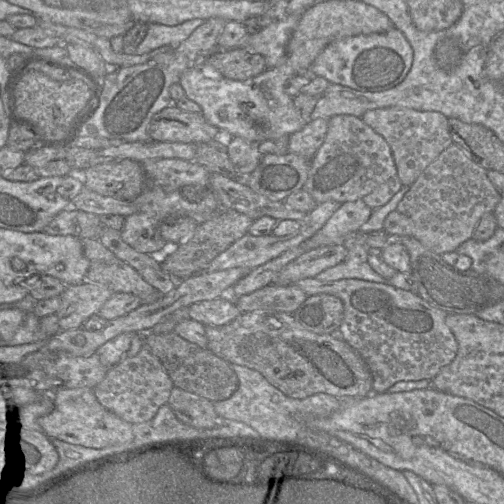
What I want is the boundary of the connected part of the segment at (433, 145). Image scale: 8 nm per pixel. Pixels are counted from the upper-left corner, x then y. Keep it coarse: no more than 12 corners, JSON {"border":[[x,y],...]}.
{"border":[[405,107],[362,120],[390,146],[402,185],[452,144],[448,118]]}

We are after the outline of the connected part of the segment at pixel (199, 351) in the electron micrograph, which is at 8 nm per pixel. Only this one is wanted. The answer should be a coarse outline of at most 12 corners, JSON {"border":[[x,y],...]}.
{"border":[[174,332],[144,334],[175,387],[230,398],[230,363]]}

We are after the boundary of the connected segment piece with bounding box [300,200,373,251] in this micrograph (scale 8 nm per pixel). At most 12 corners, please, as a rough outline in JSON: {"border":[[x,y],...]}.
{"border":[[362,200],[342,203],[300,246],[341,244],[373,212]]}

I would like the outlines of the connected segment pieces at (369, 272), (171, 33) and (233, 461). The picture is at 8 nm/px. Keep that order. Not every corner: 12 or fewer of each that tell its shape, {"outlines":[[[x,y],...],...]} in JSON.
{"outlines":[[[351,240],[346,258],[315,278],[388,284],[368,263],[370,251]],[[205,21],[174,26],[146,23],[136,46],[144,54],[165,45],[175,49]],[[215,448],[200,469],[229,483],[240,472],[243,449]]]}

